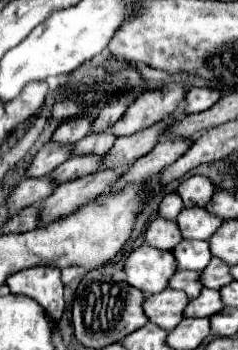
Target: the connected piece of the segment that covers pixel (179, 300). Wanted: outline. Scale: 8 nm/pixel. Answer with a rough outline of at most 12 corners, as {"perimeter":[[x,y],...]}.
{"perimeter":[[167,287],[143,301],[151,323],[171,331],[183,319],[185,293]]}

